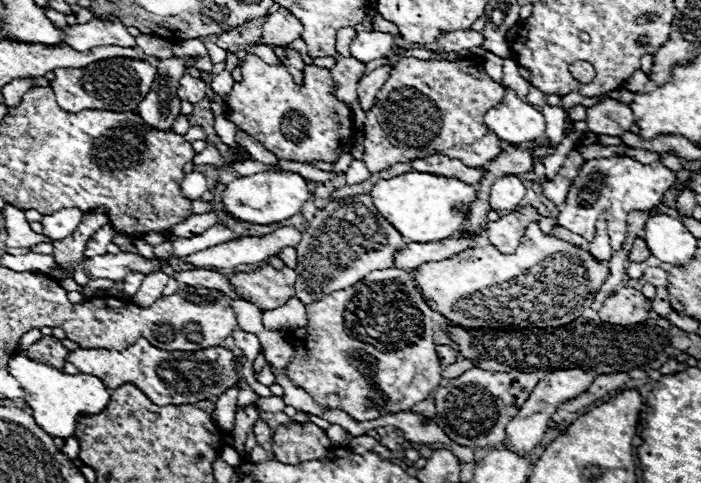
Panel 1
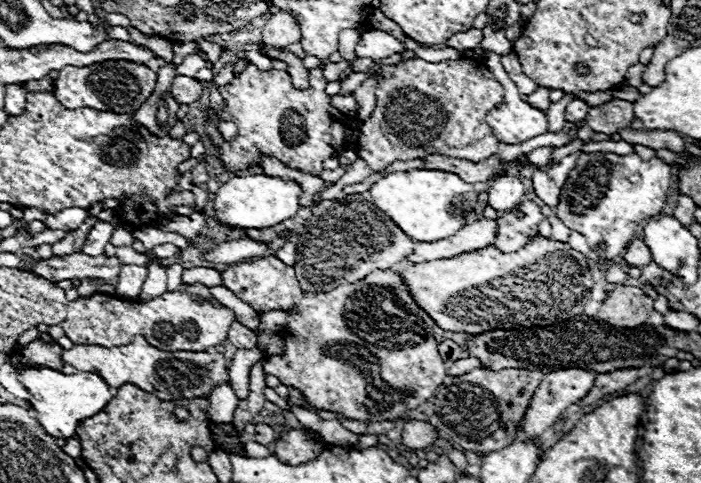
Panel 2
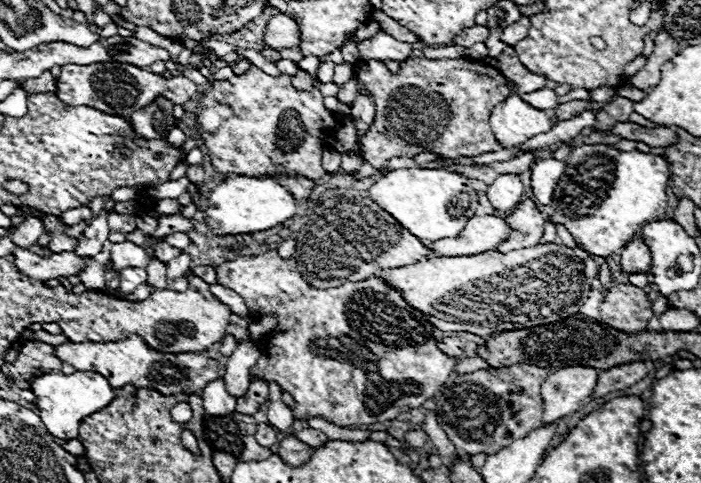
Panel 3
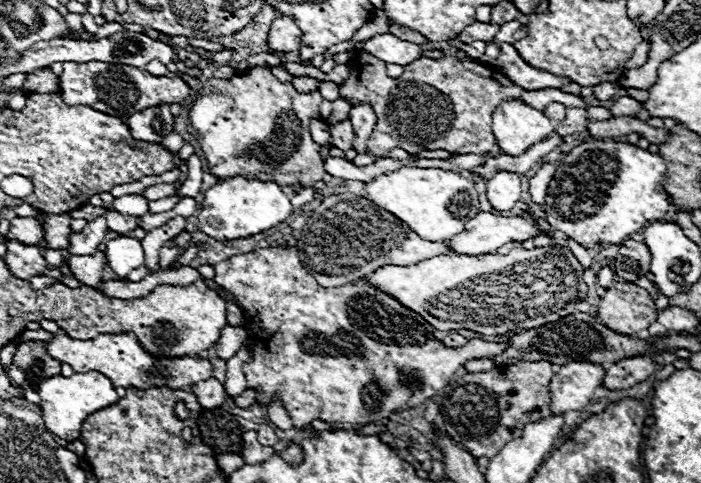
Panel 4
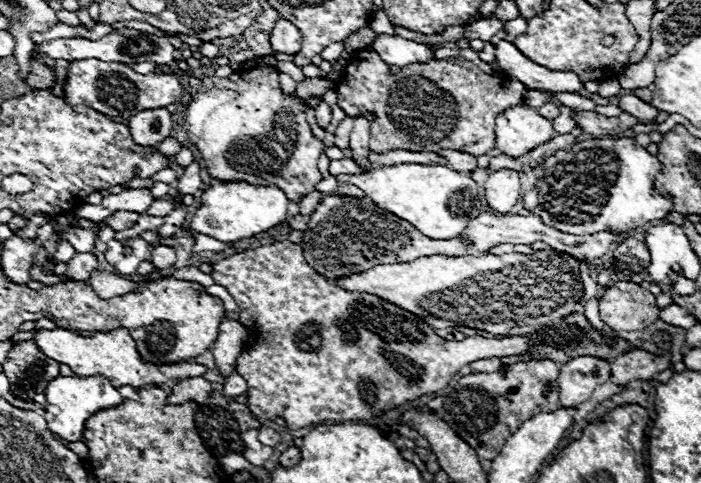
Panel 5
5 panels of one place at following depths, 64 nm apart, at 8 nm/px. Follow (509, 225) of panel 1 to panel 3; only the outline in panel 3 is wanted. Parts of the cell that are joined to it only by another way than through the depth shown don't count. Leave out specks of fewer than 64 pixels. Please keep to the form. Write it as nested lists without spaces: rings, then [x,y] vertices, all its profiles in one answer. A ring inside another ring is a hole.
[[[524,200],[516,208],[514,214],[518,214],[518,230],[514,230],[512,236],[504,244],[498,246],[498,252],[502,252],[502,254],[516,250],[516,248],[536,246],[544,234],[546,218],[542,216],[542,212],[538,212],[538,208],[532,200]]]

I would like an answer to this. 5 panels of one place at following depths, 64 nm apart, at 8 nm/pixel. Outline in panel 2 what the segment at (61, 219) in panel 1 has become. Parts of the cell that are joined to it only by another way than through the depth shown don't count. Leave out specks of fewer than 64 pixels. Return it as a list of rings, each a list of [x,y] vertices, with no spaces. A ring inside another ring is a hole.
[[[66,208],[54,216],[46,216],[44,224],[52,230],[76,230],[88,218],[88,210],[84,208]]]

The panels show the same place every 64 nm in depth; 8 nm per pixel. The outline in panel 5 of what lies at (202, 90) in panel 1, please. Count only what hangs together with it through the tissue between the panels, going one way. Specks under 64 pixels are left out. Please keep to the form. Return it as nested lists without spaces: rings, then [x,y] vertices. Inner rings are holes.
[[[76,60],[68,66],[66,78],[66,102],[68,104],[86,104],[110,118],[130,120],[142,110],[166,108],[168,104],[178,102],[182,96],[182,86],[172,74],[138,74],[126,64],[102,62],[102,60]]]

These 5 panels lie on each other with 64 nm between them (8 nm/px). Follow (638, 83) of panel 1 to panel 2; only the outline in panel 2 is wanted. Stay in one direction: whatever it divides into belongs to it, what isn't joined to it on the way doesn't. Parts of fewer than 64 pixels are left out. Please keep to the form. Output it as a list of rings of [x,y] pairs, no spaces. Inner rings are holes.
[[[638,62],[638,64],[630,66],[630,68],[626,70],[626,84],[634,86],[634,88],[640,88],[640,86],[642,86],[642,80],[640,80],[642,72],[644,72],[644,64]]]

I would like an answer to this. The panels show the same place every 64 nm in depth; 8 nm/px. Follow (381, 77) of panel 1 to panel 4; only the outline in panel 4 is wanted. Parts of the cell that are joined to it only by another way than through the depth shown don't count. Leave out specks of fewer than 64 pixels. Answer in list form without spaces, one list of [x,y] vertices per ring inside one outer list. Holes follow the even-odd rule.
[[[360,104],[356,108],[350,110],[350,122],[354,126],[354,140],[352,140],[352,148],[358,152],[358,154],[364,154],[366,152],[366,144],[368,144],[368,138],[372,134],[372,128],[376,124],[376,114],[370,106],[366,104]]]

